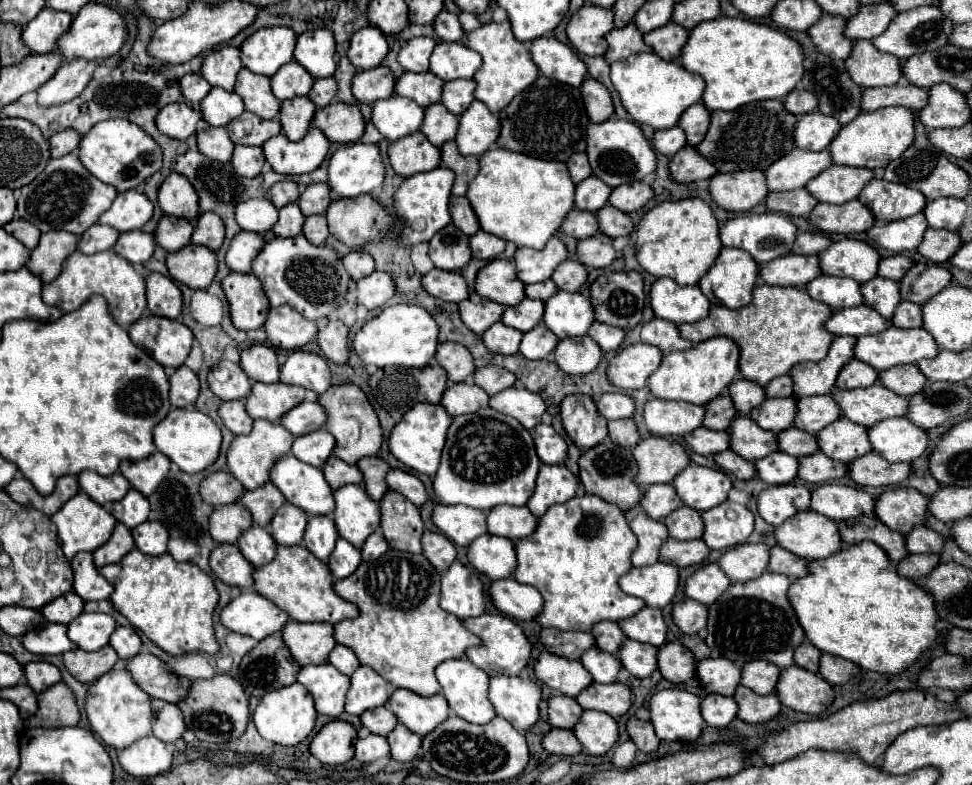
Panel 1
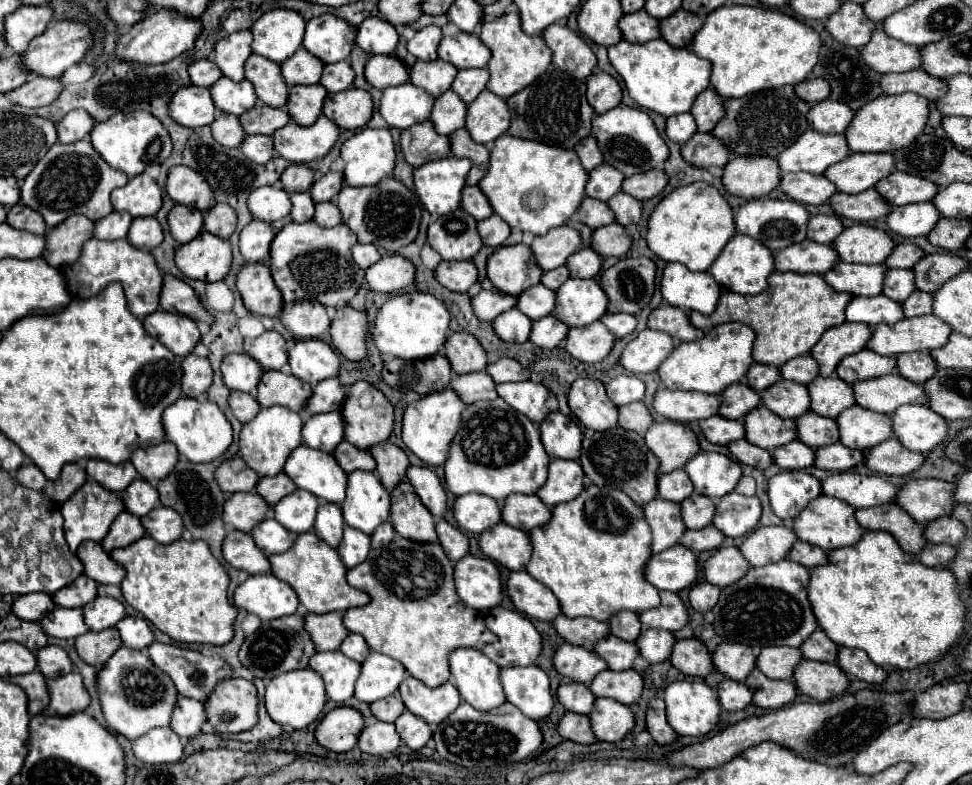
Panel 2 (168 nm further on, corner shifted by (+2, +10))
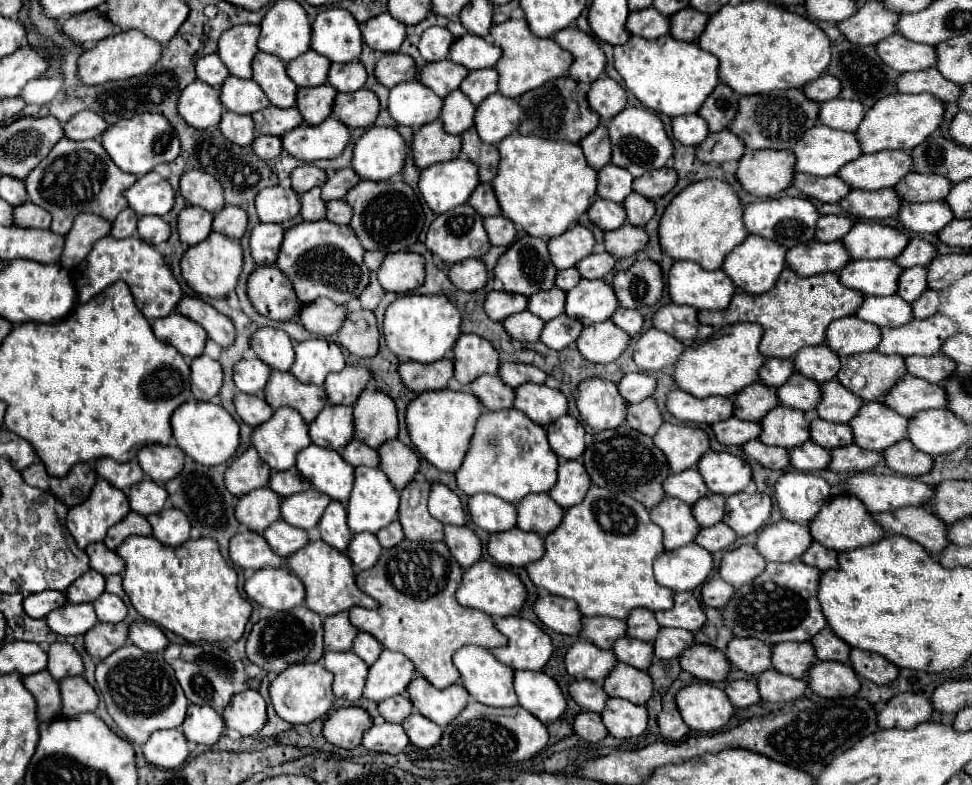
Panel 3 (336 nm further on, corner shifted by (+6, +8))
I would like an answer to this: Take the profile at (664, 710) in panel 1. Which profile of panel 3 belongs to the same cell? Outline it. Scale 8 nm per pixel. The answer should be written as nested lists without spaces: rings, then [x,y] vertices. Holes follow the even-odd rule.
[[[689,684],[681,688],[675,694],[675,704],[683,722],[693,732],[717,732],[733,714],[729,698],[713,684]]]

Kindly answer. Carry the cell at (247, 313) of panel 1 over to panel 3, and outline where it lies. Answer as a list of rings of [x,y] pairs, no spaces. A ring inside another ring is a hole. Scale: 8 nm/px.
[[[257,266],[247,280],[247,296],[253,308],[271,320],[291,320],[297,316],[301,302],[293,298],[287,278],[271,266]]]

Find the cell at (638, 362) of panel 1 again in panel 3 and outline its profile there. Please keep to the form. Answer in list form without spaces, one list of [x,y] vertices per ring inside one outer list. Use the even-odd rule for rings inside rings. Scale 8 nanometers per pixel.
[[[651,328],[637,338],[633,360],[645,372],[651,372],[651,370],[659,372],[659,370],[665,370],[667,366],[671,368],[681,356],[681,350],[683,350],[683,344],[675,340],[671,334]]]

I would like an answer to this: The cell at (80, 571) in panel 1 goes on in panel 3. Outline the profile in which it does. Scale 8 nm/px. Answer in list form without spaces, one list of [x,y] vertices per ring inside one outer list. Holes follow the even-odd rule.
[[[103,542],[89,544],[85,552],[89,556],[89,566],[103,576],[115,576],[121,574],[121,570],[125,570],[125,562],[113,550],[105,548]]]

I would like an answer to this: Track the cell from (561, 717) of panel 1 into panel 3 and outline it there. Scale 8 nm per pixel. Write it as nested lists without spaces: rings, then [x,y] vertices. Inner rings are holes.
[[[589,680],[571,682],[567,692],[569,692],[569,698],[577,706],[581,706],[583,710],[589,710],[589,712],[601,712],[605,708],[607,698],[609,698],[609,696],[603,694],[601,684],[595,684],[595,682],[589,682]]]

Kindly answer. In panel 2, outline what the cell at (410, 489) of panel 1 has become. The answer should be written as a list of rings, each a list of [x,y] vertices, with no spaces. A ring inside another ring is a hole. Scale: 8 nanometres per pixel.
[[[411,466],[407,470],[407,480],[415,486],[415,492],[429,508],[429,512],[443,518],[447,512],[447,492],[441,486],[437,474],[427,466]]]

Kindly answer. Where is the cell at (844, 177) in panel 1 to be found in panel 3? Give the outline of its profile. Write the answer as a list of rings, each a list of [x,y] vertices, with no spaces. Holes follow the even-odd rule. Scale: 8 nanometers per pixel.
[[[883,150],[875,154],[861,154],[857,160],[845,164],[837,176],[853,186],[853,190],[879,190],[891,188],[911,172],[909,152]]]

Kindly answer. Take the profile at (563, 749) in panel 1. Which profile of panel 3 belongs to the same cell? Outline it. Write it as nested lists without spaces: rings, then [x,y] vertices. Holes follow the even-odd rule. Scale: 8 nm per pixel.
[[[595,712],[577,714],[575,722],[573,722],[573,732],[587,742],[599,742],[607,736],[607,730],[601,722],[601,716]]]

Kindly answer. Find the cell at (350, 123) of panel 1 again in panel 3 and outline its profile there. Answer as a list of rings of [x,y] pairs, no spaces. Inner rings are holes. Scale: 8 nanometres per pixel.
[[[371,90],[337,94],[333,100],[333,116],[347,128],[369,128],[379,114],[379,100]]]

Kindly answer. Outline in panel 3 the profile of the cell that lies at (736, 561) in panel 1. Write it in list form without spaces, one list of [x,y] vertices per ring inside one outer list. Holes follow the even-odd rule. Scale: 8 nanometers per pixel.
[[[779,520],[777,524],[765,526],[757,538],[757,552],[767,562],[791,562],[797,560],[813,542],[809,528],[797,522]]]

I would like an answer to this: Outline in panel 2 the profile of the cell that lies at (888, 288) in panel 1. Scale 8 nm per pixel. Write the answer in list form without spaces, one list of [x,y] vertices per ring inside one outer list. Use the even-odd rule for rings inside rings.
[[[889,270],[885,276],[885,286],[883,286],[883,294],[903,302],[909,298],[909,294],[915,290],[913,284],[913,270]]]

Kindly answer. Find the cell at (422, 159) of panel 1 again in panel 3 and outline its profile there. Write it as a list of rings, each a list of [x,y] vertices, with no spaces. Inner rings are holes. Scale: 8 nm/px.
[[[439,120],[425,124],[413,132],[413,142],[411,142],[413,162],[417,168],[423,170],[431,164],[453,160],[461,154],[459,142],[461,138],[447,134]]]

